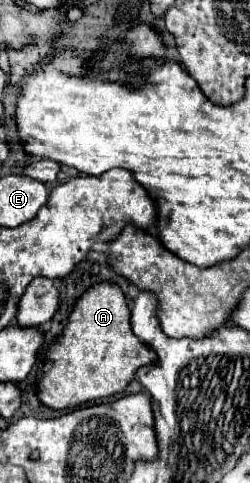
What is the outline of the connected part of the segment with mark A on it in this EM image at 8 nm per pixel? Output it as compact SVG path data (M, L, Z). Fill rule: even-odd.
M101 282L91 286L75 302L59 342L49 346L45 360L39 372L37 396L53 410L67 410L119 394L135 378L139 368L157 362L157 354L133 334L131 310L121 288Z

